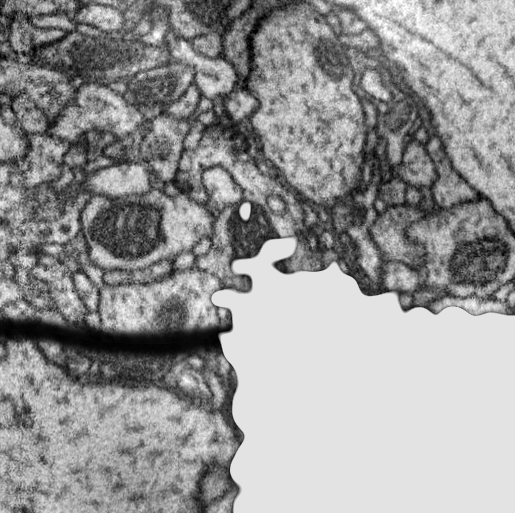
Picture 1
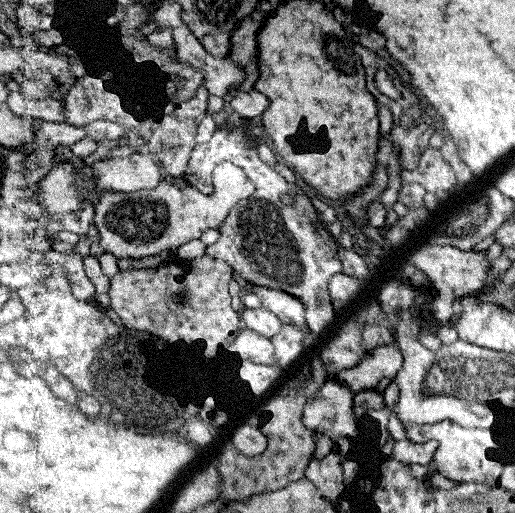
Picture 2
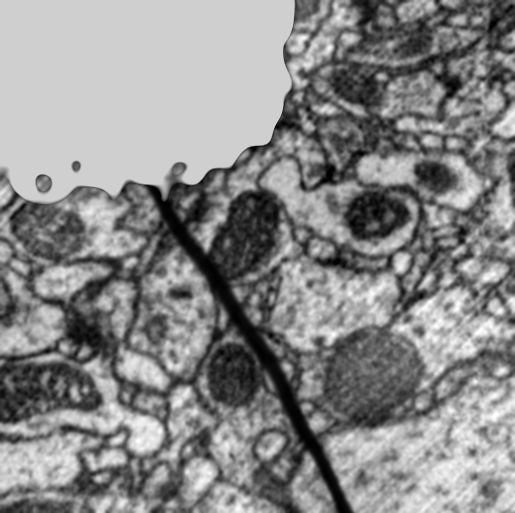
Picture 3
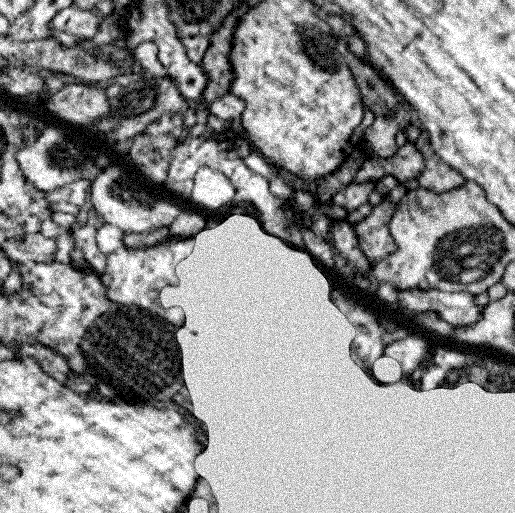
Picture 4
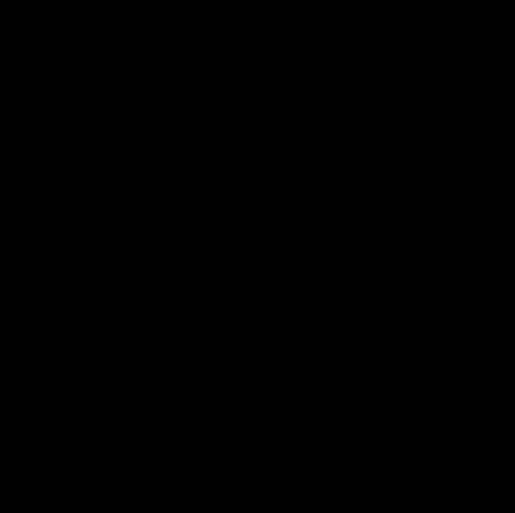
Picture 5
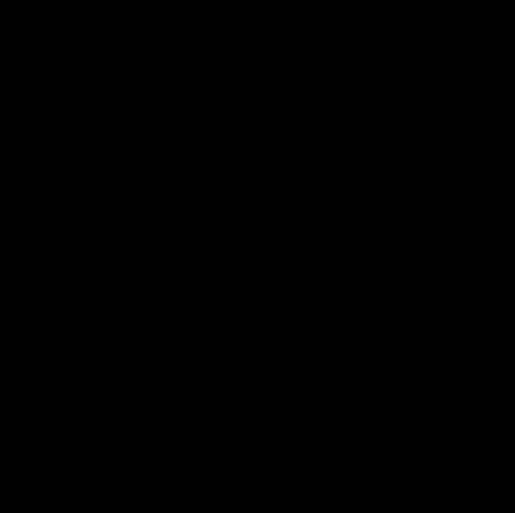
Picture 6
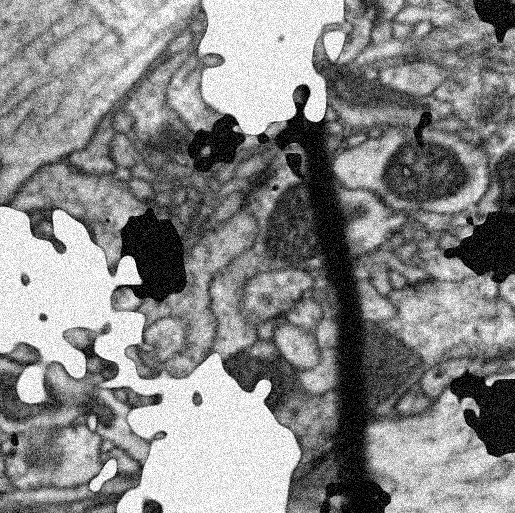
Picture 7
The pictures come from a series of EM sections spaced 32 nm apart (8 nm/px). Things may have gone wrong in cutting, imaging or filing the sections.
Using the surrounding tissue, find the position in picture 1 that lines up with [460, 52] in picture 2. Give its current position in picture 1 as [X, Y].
[450, 49]

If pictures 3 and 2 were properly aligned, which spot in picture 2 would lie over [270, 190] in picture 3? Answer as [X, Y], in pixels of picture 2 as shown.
[242, 194]

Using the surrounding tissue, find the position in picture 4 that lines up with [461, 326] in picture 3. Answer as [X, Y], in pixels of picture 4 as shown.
[43, 304]

